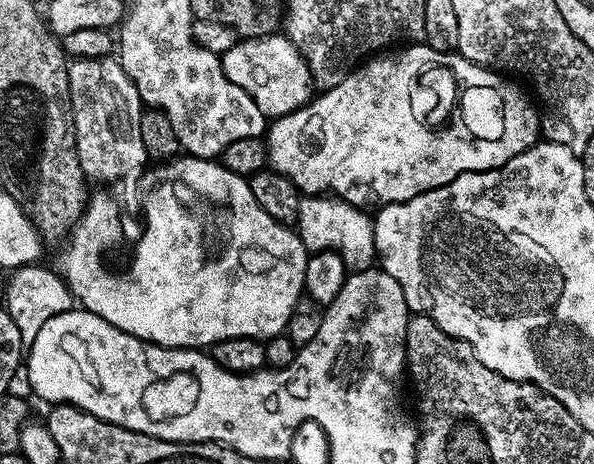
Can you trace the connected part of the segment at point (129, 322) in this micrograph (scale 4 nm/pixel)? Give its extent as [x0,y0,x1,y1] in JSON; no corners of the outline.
[62,155,310,349]

